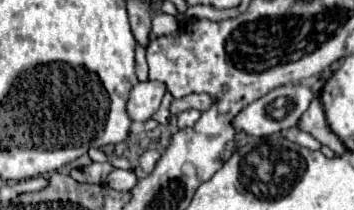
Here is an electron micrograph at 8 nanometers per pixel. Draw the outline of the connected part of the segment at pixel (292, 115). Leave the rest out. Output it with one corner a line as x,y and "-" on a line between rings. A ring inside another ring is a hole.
299,83
299,85
283,85
283,87
277,87
275,91
267,93
263,99
251,103
247,109
243,109
237,117
235,117
235,129
239,131
245,131
249,135
255,135
255,137
269,137
277,131
283,131
283,129
289,129
293,125
297,125
299,117
307,111
307,107
311,105
311,101
315,99
315,93
309,85
305,83

